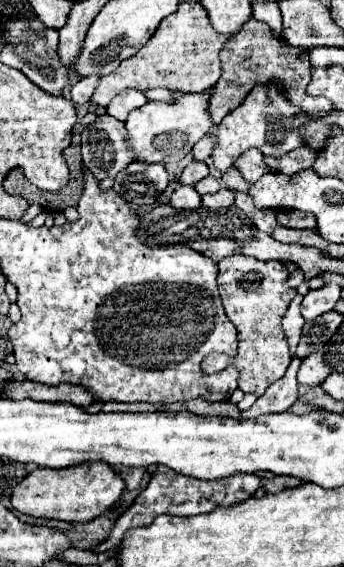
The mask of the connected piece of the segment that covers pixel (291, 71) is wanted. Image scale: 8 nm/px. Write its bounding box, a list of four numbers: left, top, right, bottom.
[208,19,326,123]

